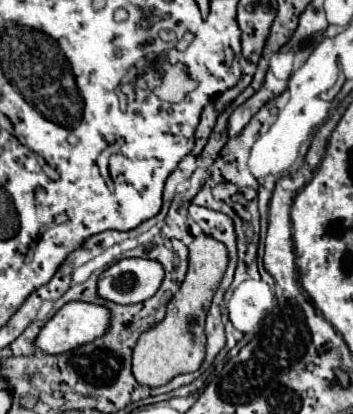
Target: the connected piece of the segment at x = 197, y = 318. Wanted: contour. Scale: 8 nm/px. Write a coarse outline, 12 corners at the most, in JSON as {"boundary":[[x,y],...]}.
{"boundary":[[199,234],[165,318],[133,348],[133,376],[155,388],[205,358],[205,316],[227,248]]}

